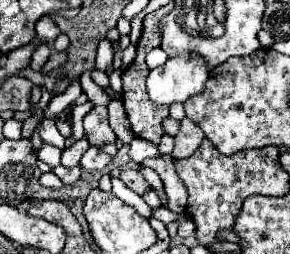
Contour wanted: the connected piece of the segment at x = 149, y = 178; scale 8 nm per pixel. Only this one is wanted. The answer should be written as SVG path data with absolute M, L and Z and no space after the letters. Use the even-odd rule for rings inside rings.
M139 165L138 168L141 174L146 179L146 181L152 186L152 188L154 188L154 190L156 190L160 198L161 205L167 207L168 202L167 202L166 194L164 192L163 182L158 176L158 174L156 174L156 172L154 172L154 170L152 170L149 167Z

